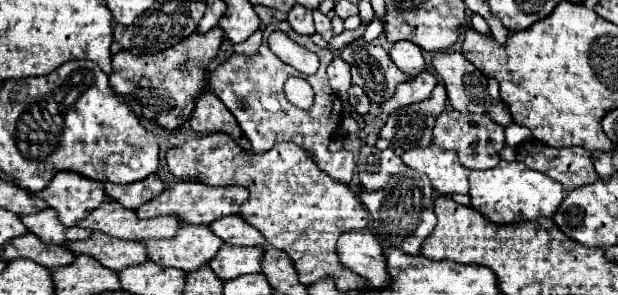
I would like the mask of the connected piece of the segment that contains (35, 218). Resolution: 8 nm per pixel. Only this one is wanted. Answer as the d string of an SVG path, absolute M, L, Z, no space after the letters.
M46 208L40 214L30 214L22 218L24 226L28 226L28 230L32 234L36 234L38 238L42 238L48 244L62 244L62 242L70 242L70 240L86 240L92 236L92 230L84 230L80 226L74 228L64 228L58 220L56 210Z

